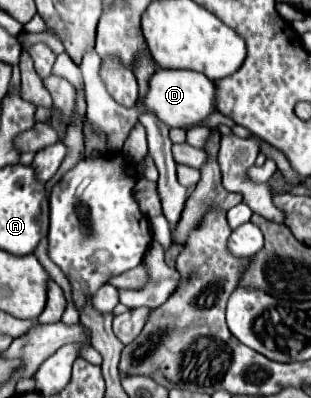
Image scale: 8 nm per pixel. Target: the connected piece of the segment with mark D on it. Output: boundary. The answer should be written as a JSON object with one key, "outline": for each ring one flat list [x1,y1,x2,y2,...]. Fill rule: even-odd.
{"outline":[[156,69,144,105,154,111,168,127,194,127,216,113,216,85,196,71]]}

